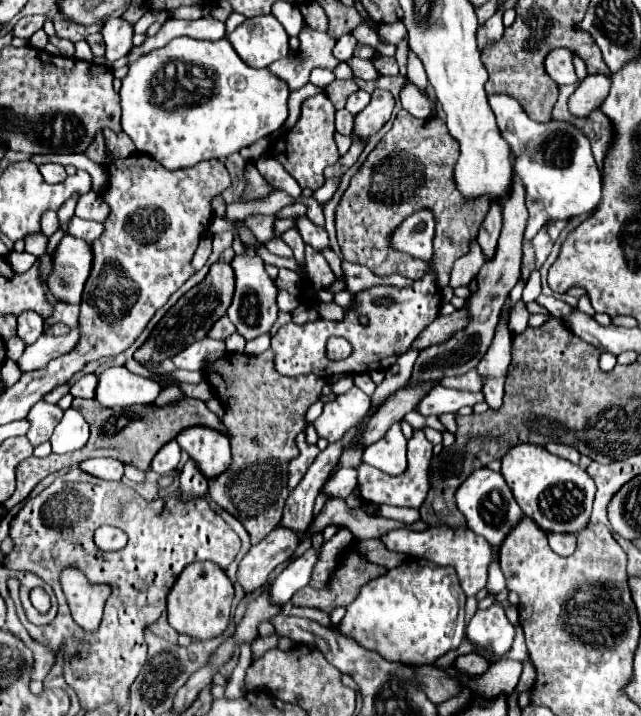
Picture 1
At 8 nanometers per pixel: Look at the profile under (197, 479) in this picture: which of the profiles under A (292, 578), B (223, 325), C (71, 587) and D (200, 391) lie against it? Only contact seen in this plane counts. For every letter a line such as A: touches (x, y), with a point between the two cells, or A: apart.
A: apart
B: apart
C: apart
D: apart

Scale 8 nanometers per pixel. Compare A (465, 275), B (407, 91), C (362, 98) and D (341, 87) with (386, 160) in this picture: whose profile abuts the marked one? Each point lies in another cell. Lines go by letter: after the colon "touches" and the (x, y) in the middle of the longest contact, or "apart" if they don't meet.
A: touches (460, 257)
B: touches (418, 117)
C: apart
D: apart

